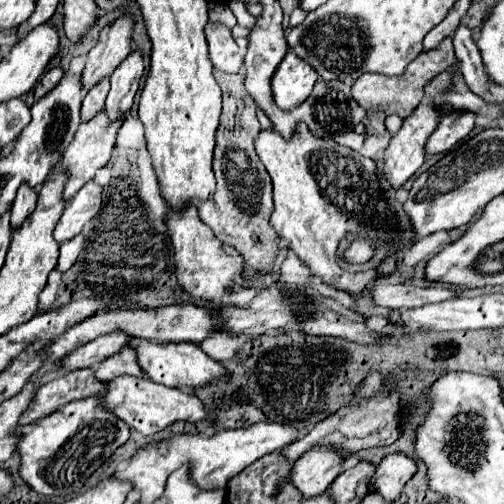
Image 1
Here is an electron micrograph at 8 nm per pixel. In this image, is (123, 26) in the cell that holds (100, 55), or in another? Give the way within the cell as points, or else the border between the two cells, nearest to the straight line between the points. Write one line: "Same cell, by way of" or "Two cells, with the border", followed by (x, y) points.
Same cell, by way of (111, 43)

